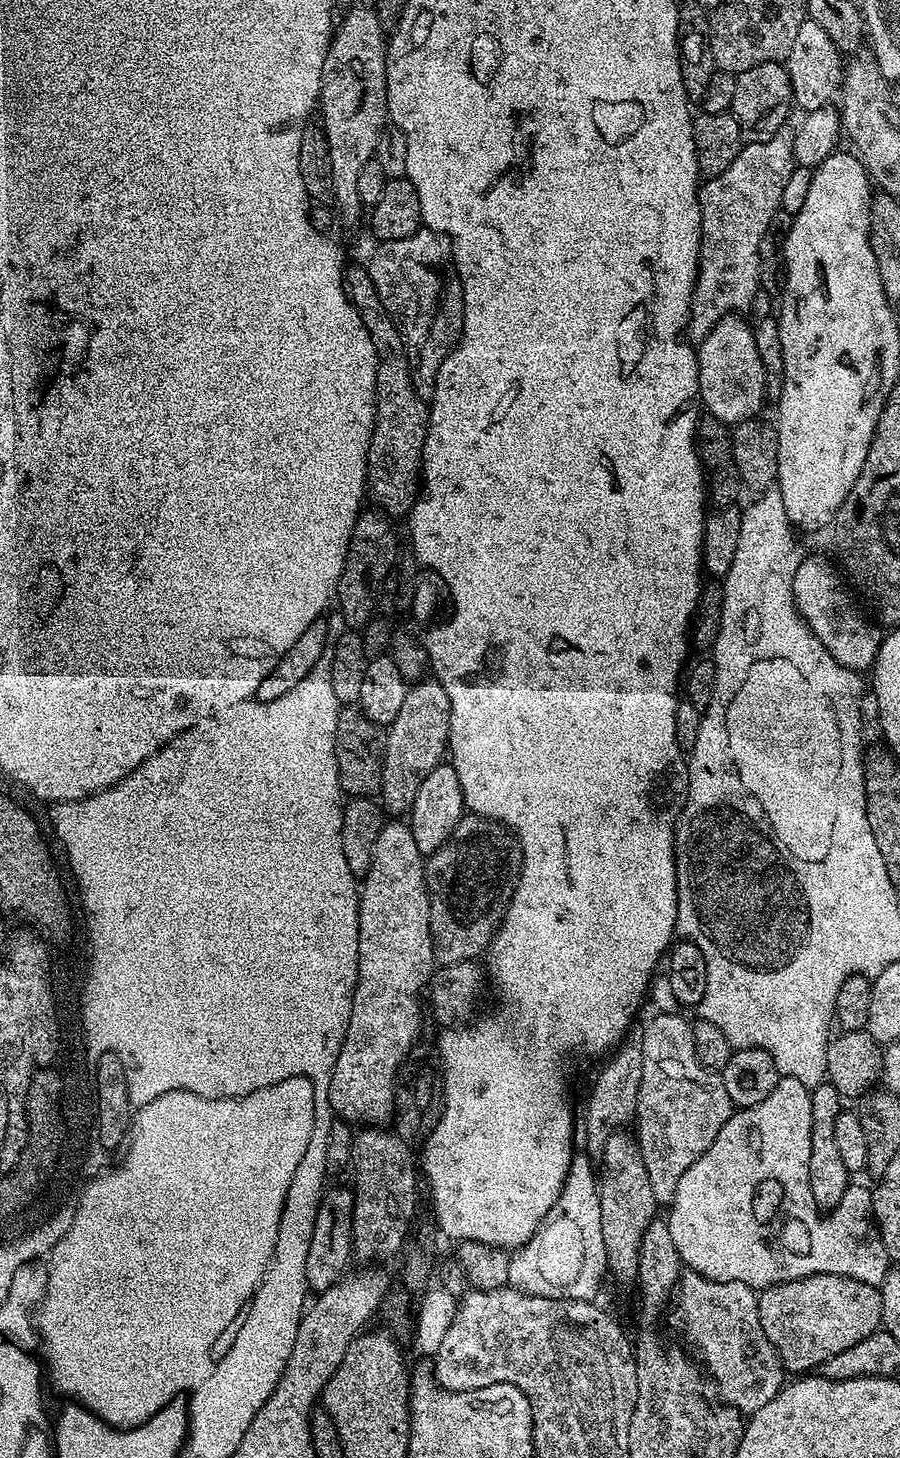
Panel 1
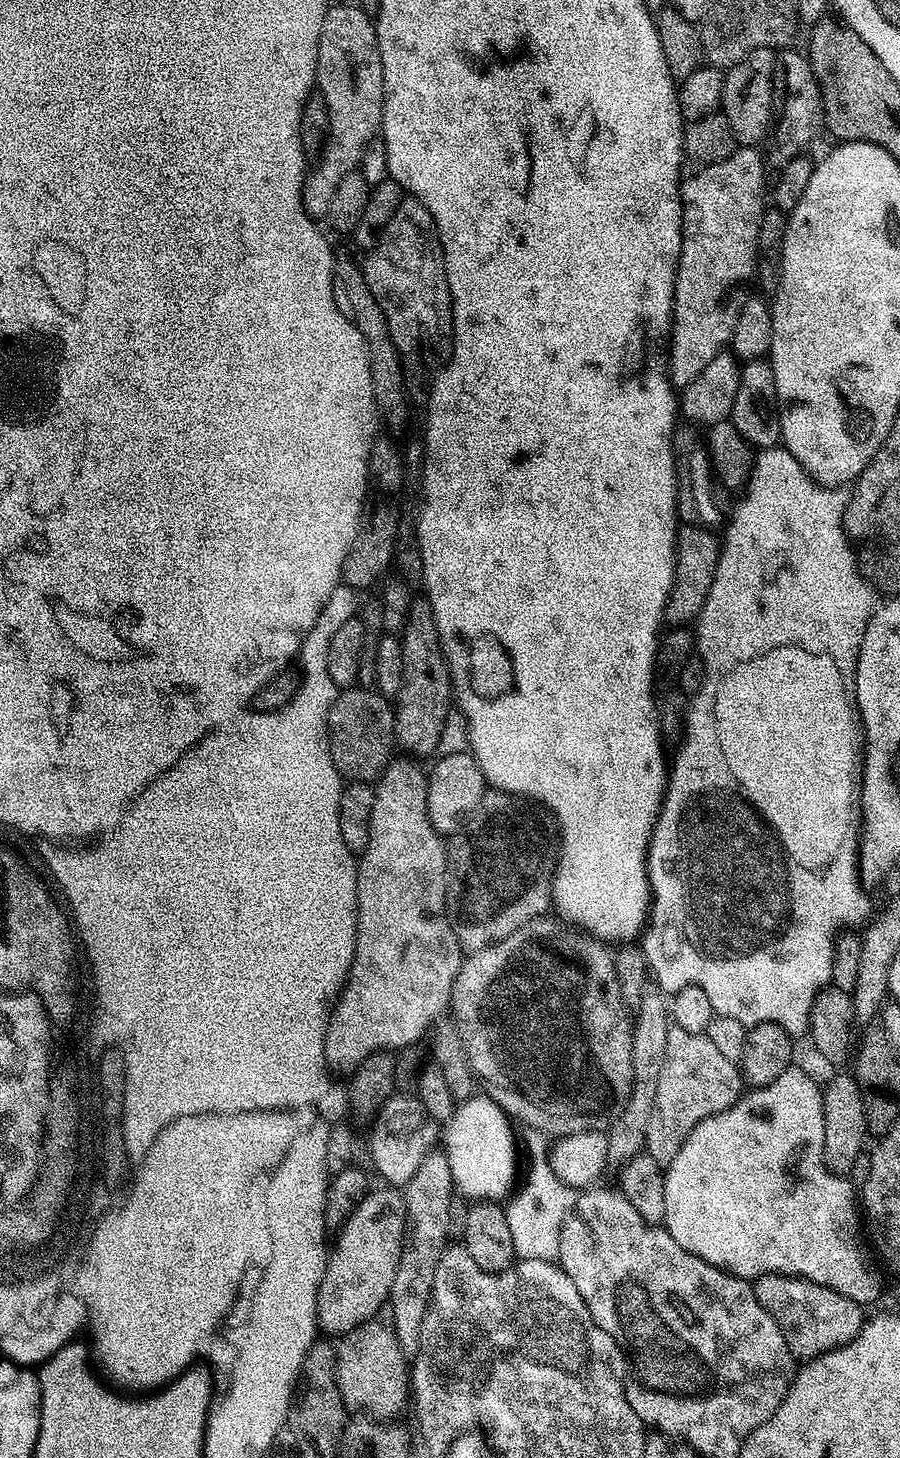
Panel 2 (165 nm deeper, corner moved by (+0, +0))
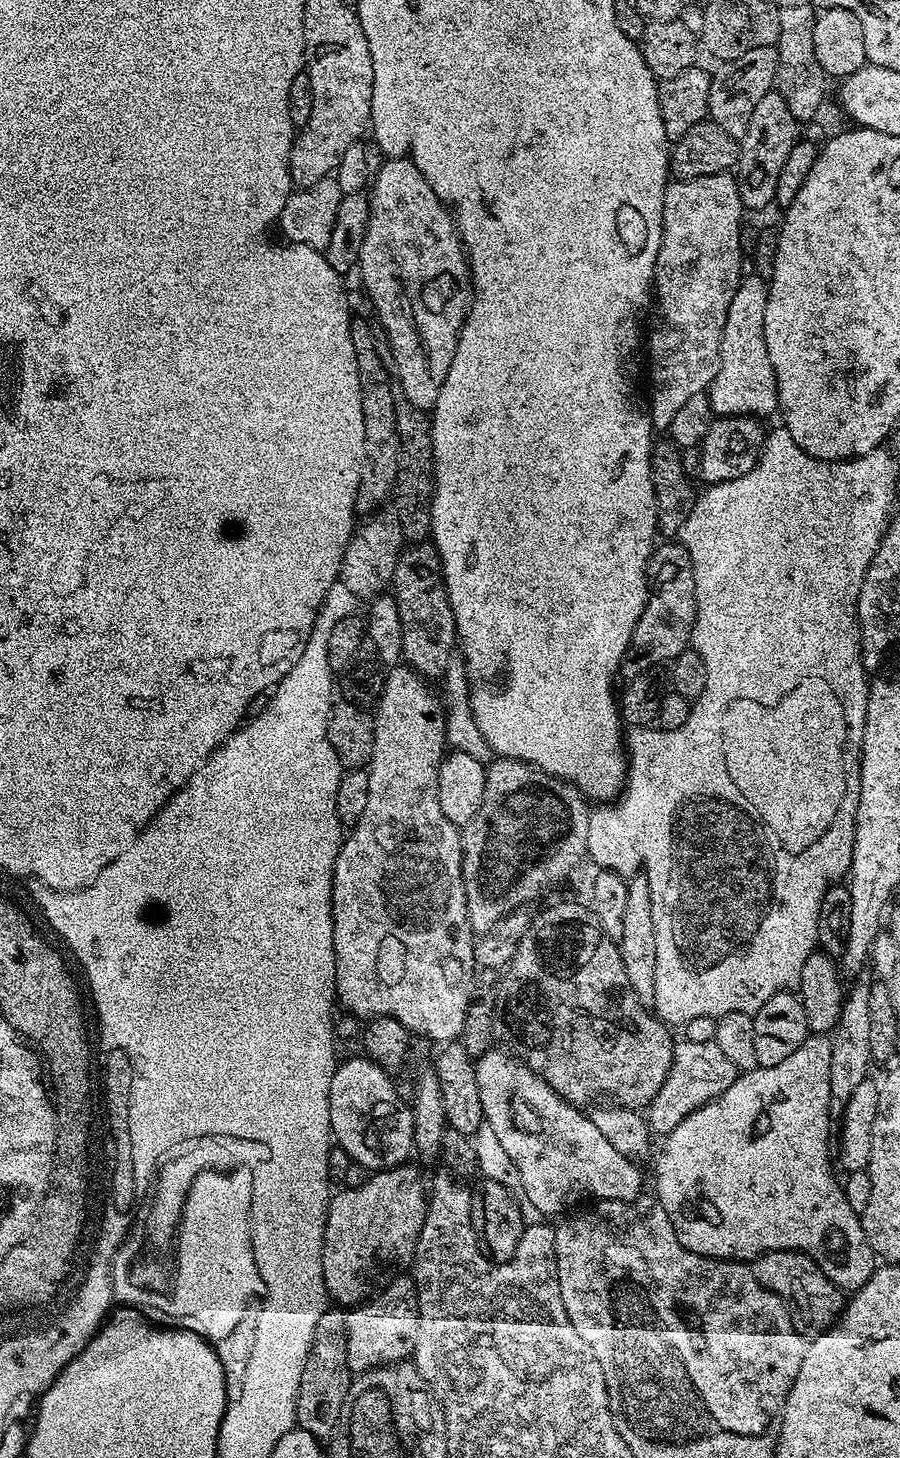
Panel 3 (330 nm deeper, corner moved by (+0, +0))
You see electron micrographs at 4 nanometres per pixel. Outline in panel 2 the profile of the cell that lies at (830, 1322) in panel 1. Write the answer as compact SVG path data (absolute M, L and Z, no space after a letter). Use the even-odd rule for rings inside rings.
M771 1272L751 1281L754 1298L778 1322L786 1346L790 1346L797 1361L807 1362L815 1356L826 1354L835 1348L846 1346L862 1329L866 1319L865 1309L858 1302L830 1290L818 1282L810 1282L801 1276L784 1276Z

